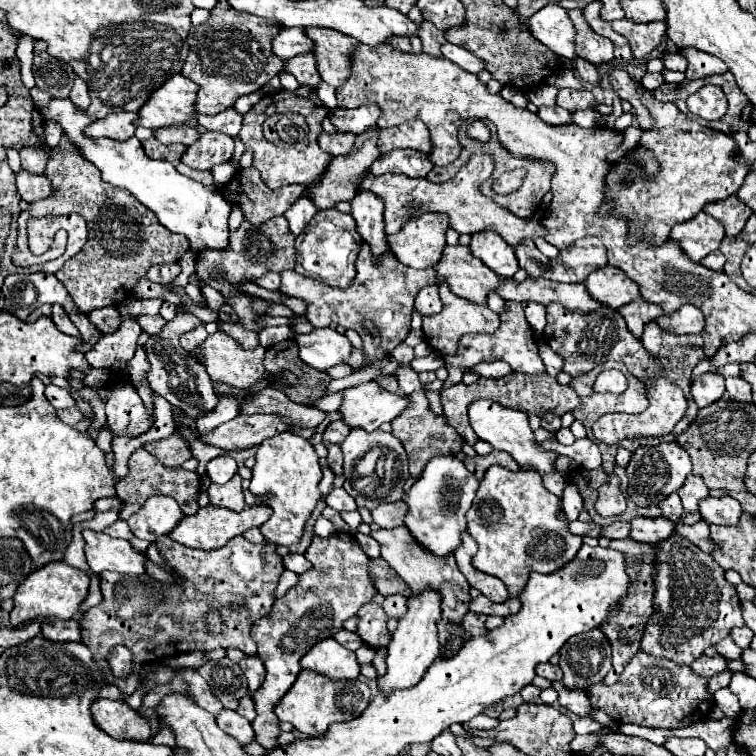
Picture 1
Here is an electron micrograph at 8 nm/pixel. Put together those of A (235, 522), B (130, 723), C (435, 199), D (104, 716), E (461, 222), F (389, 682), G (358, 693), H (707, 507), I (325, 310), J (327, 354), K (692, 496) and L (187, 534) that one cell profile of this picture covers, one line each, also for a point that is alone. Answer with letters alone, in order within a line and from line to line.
A L
B D
C E
F
G
H
I
J
K

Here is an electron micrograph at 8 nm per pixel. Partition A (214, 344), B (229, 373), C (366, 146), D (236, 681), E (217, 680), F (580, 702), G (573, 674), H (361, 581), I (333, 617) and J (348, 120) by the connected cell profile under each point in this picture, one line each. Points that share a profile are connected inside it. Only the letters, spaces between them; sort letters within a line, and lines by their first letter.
A B
C
D E
F
G
H I
J

